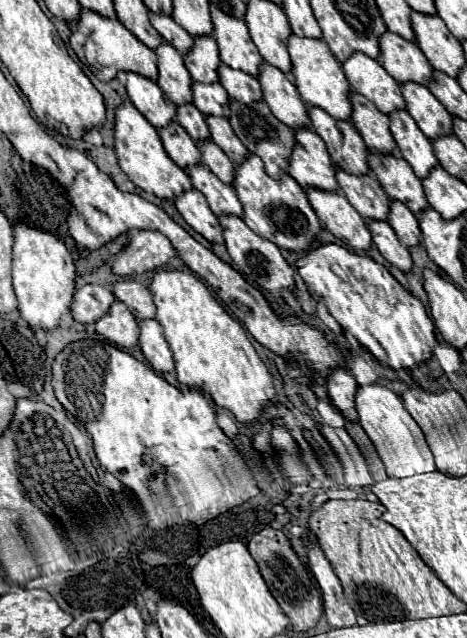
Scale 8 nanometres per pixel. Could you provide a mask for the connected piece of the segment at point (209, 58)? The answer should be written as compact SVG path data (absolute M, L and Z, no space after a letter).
M197 35L193 37L193 47L183 55L185 67L191 77L199 83L215 83L217 81L217 67L221 59L217 55L217 43L211 35Z

